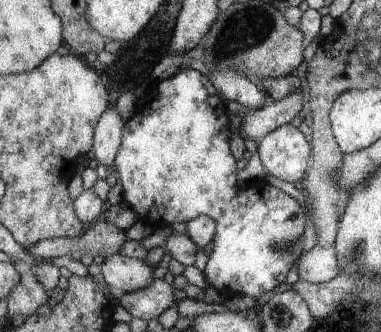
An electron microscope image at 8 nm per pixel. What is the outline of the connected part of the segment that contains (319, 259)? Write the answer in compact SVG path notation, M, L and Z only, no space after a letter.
M315 245L298 261L299 280L315 285L336 279L339 271L338 254L334 246L327 248Z

